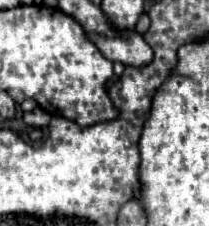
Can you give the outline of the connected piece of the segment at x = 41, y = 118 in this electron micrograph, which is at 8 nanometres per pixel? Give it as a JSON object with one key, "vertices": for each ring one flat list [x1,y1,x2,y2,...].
{"vertices":[[37,108,33,112,25,112,25,116,23,116,23,122,33,128,45,128,49,124,49,120,51,120,51,116,47,112,43,112,41,108]]}

